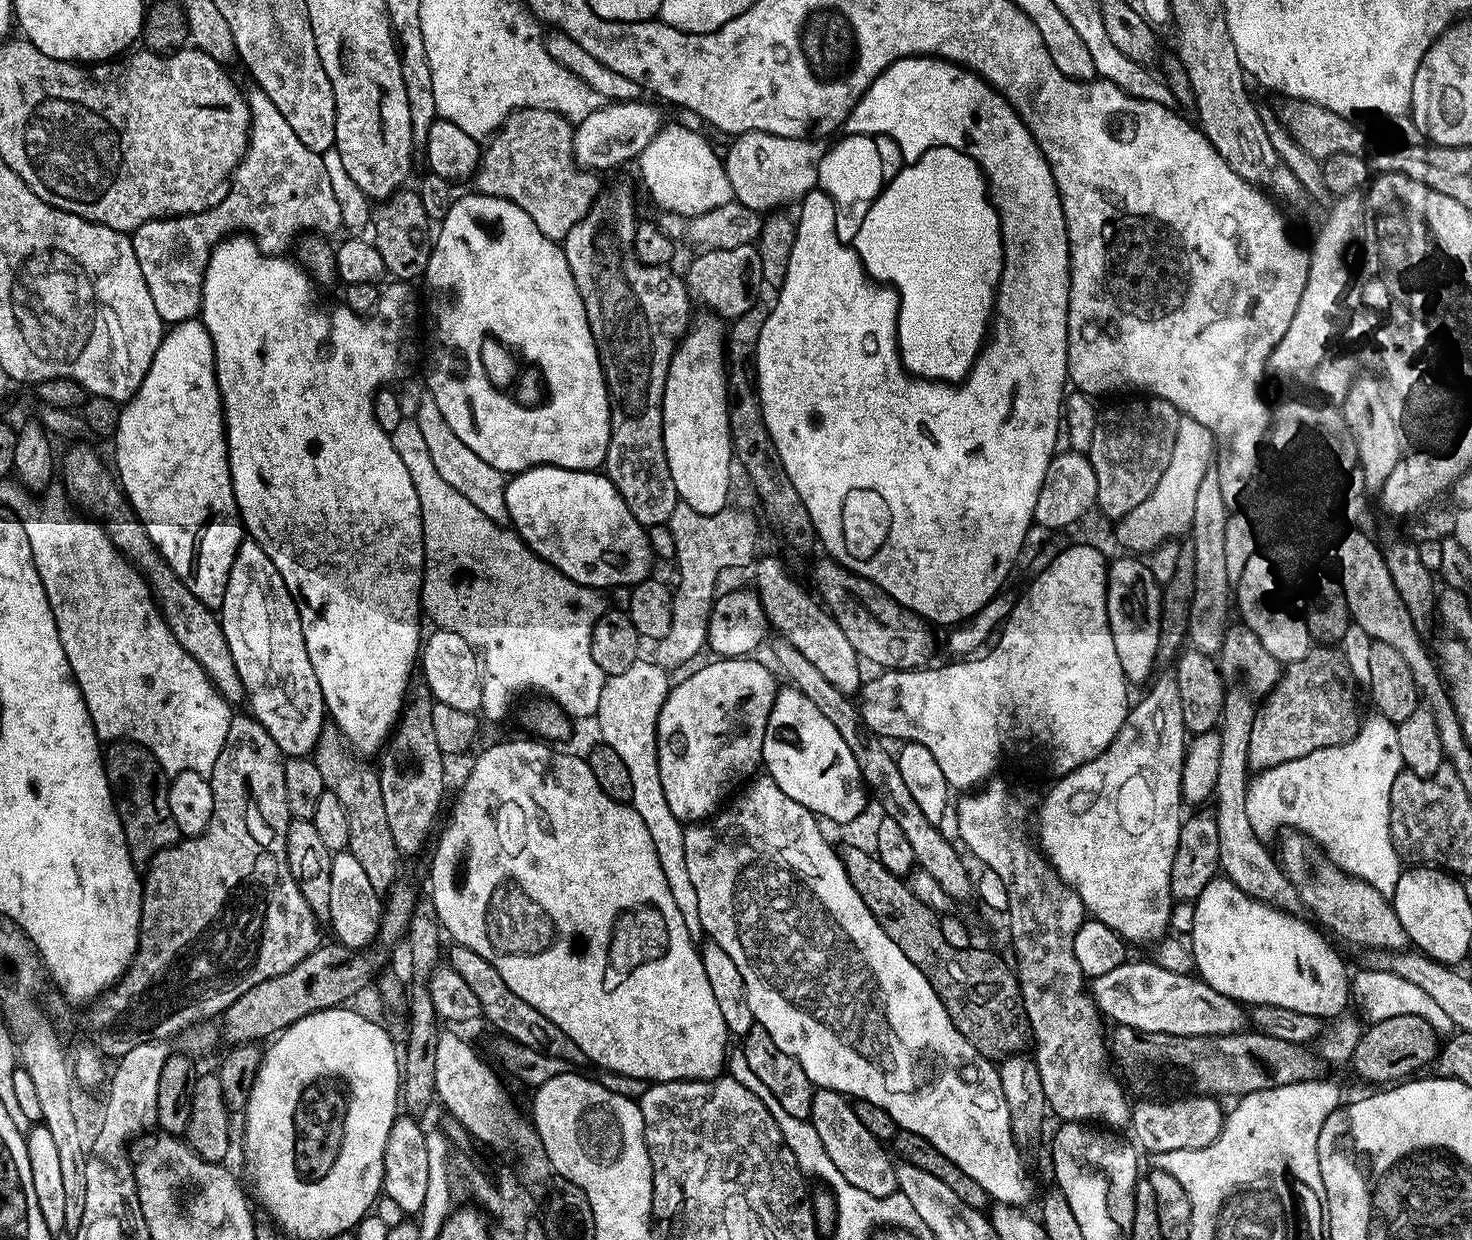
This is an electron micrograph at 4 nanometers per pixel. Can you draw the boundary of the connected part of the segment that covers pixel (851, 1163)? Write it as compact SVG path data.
M828 1088L813 1091L810 1119L814 1130L818 1130L818 1138L822 1138L822 1146L826 1146L826 1154L830 1154L830 1162L838 1166L842 1178L846 1178L850 1186L858 1186L858 1190L866 1190L866 1194L874 1194L874 1198L897 1191L893 1157L890 1152L888 1157L884 1149L887 1147L858 1122L855 1107L841 1093L831 1092Z

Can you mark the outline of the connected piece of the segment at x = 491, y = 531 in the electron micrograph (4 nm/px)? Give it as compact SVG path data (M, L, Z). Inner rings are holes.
M424 398L424 401L416 408L416 420L404 418L398 425L398 428L391 432L392 445L394 450L398 450L398 458L402 458L402 463L410 474L414 482L414 490L418 490L418 506L422 514L422 534L424 535L424 585L420 591L420 602L422 612L425 617L433 620L437 629L445 628L454 634L462 634L466 642L476 649L482 657L482 671L484 673L484 689L482 690L482 702L480 703L480 712L485 720L500 720L508 712L508 707L512 704L512 699L519 692L524 692L527 688L533 688L533 693L551 700L557 704L567 716L579 718L579 716L595 717L598 710L598 698L602 698L602 686L606 679L604 672L594 662L590 642L592 641L592 627L598 622L598 618L606 611L606 604L599 591L595 588L588 588L584 584L574 582L566 578L552 564L547 564L543 556L534 556L532 551L524 545L524 541L516 535L511 527L499 528L500 523L508 520L508 511L506 510L506 494L504 485L506 483L505 473L494 470L450 426L446 426L446 418L442 418L442 410L438 410L438 402L431 398Z

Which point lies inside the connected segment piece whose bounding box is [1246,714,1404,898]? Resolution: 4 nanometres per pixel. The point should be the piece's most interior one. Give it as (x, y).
(1339, 796)

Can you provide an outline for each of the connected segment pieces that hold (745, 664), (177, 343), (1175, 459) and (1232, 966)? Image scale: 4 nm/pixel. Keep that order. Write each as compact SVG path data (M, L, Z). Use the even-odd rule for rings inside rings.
M712 658L709 664L690 673L685 680L677 684L675 681L668 689L668 697L658 714L656 731L658 778L662 778L662 790L670 805L670 814L681 822L707 821L721 807L723 796L731 797L745 781L761 771L764 759L762 742L766 738L770 710L776 701L778 676L771 667L768 669L756 659Z
M199 319L174 324L165 331L160 349L154 354L154 362L150 362L150 370L146 370L146 378L142 382L142 386L135 392L131 400L121 407L118 430L114 437L114 443L116 443L116 468L114 467L114 472L133 512L144 524L144 529L152 540L152 545L160 551L160 556L172 567L176 577L206 607L213 610L218 610L222 606L230 572L234 566L234 558L238 554L238 546L246 539L246 529L243 522L240 521L240 507L236 505L234 498L234 486L232 485L230 462L228 461L228 439L224 436L224 413L218 410L219 404L220 391L216 381L216 359L214 358L214 346L210 334L204 329L203 323Z
M1181 419L1178 426L1178 438L1174 438L1174 454L1170 454L1170 466L1162 474L1162 482L1154 486L1152 499L1139 504L1130 514L1115 521L1116 540L1132 554L1148 554L1164 540L1180 538L1191 529L1194 518L1194 498L1198 495L1198 486L1202 478L1214 464L1214 453L1218 445L1210 429L1202 426L1200 420Z
M1227 878L1211 880L1206 886L1206 890L1202 890L1202 894L1198 894L1194 905L1192 957L1196 963L1196 972L1199 979L1206 981L1214 990L1218 990L1218 994L1222 994L1226 998L1235 1000L1244 1006L1265 1004L1266 1006L1286 1007L1287 1010L1294 1010L1300 1014L1310 1014L1321 1018L1328 1018L1328 1016L1332 1016L1331 1018L1339 1017L1347 1009L1344 1007L1347 1006L1348 1002L1350 1004L1350 973L1348 974L1348 968L1344 965L1343 958L1336 953L1335 948L1324 938L1325 933L1319 927L1313 926L1311 928L1306 921L1299 920L1301 918L1299 915L1284 912L1280 908L1274 908L1270 904L1263 904L1260 900L1255 900L1253 896L1247 896L1242 890L1238 890L1238 886L1234 882Z

